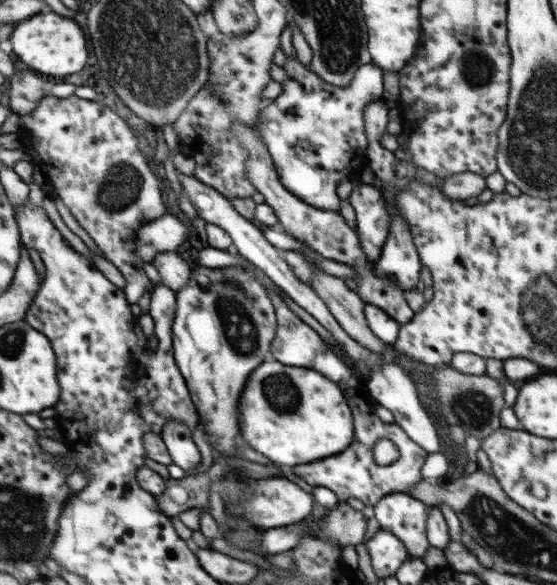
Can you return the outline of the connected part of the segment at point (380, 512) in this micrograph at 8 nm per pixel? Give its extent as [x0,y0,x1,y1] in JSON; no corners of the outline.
[374,492,431,559]

